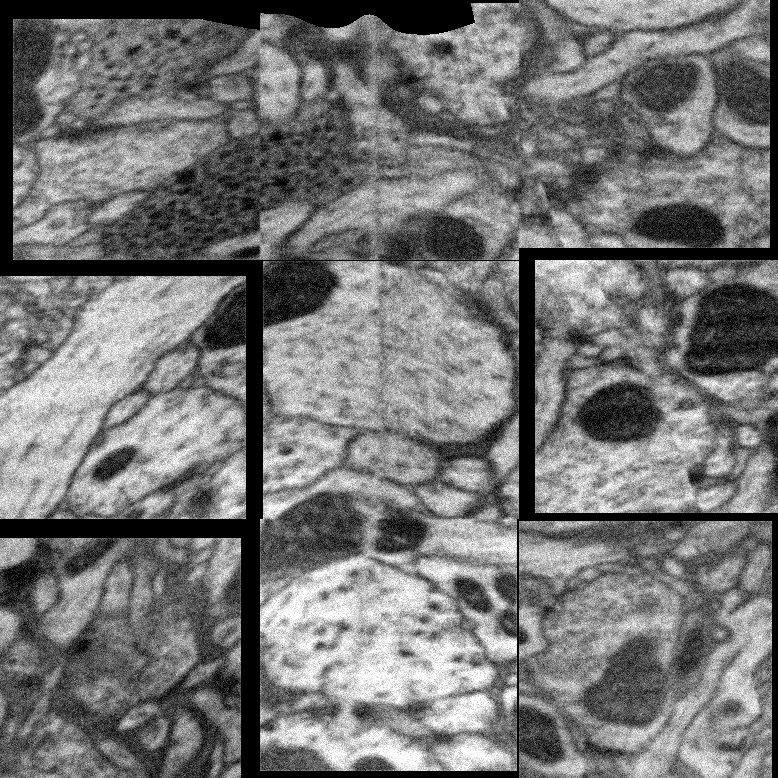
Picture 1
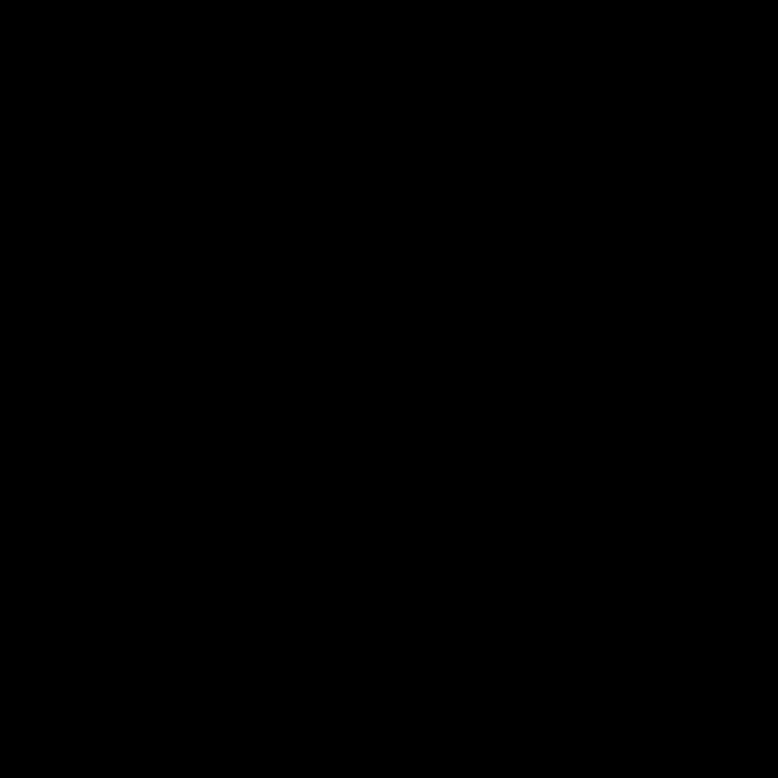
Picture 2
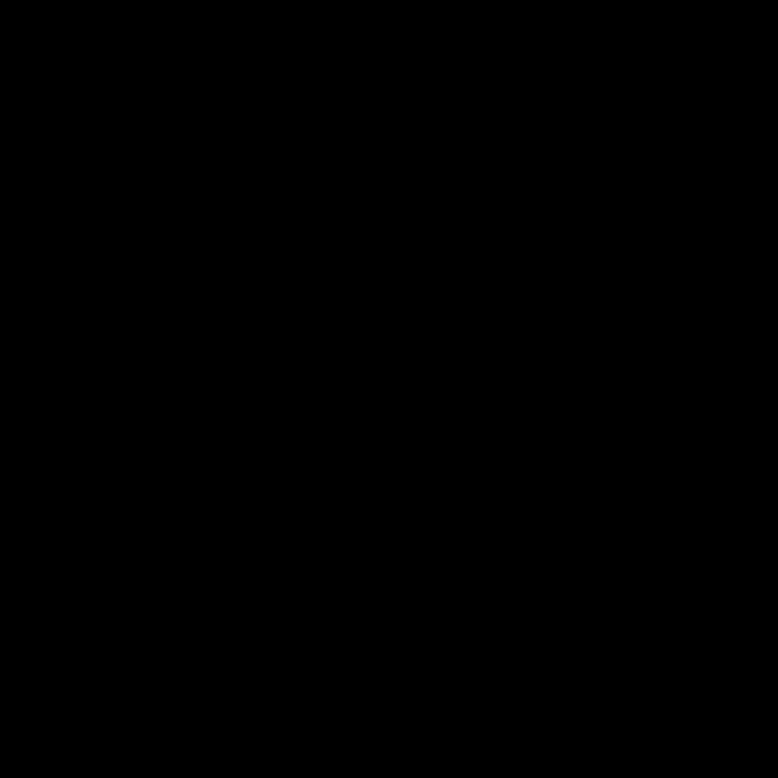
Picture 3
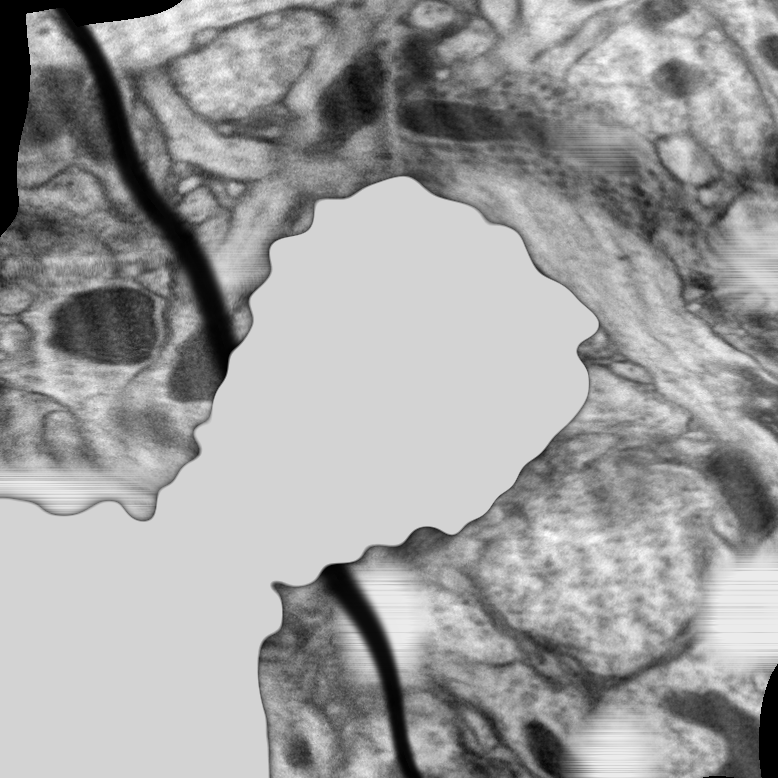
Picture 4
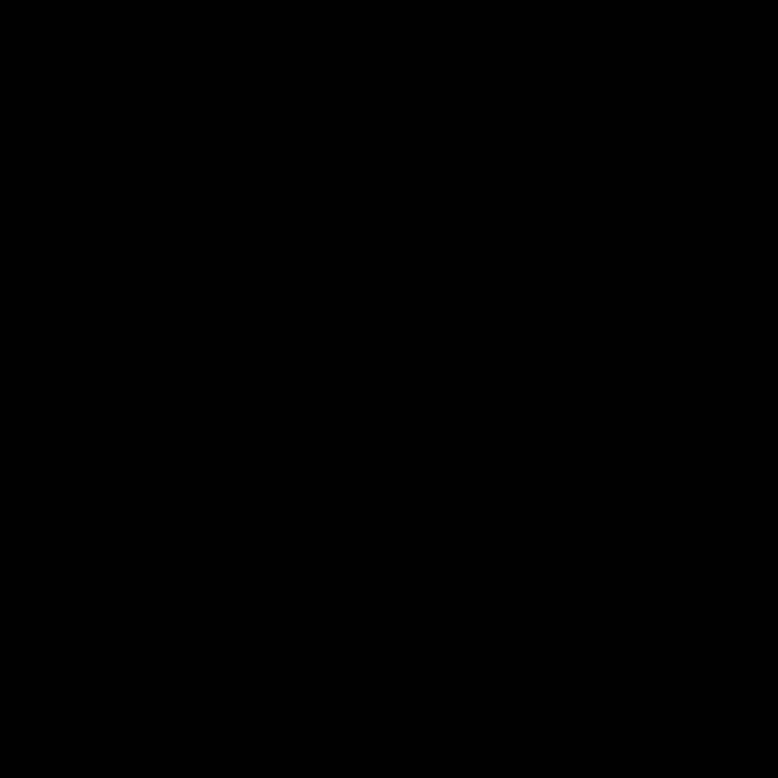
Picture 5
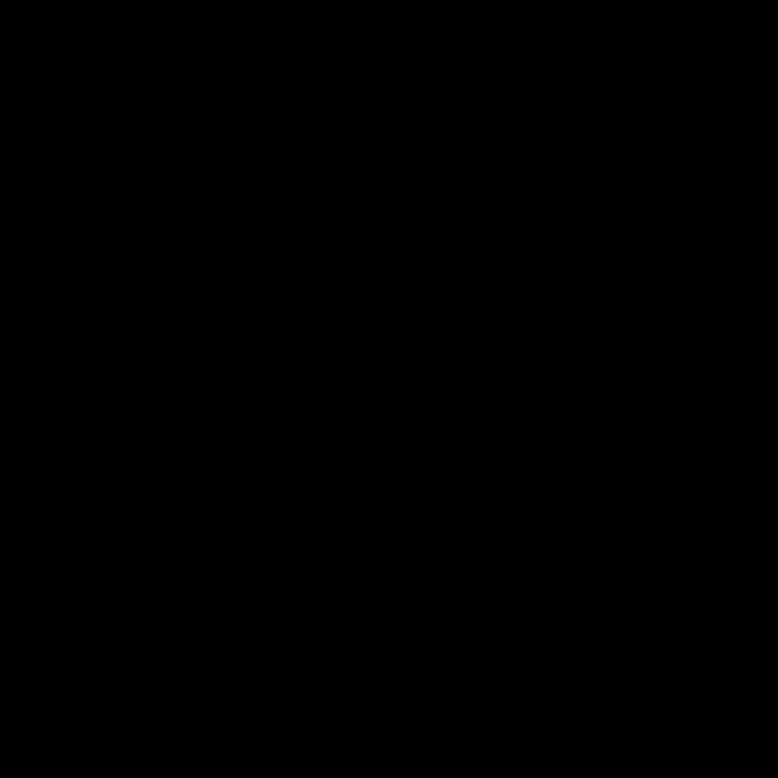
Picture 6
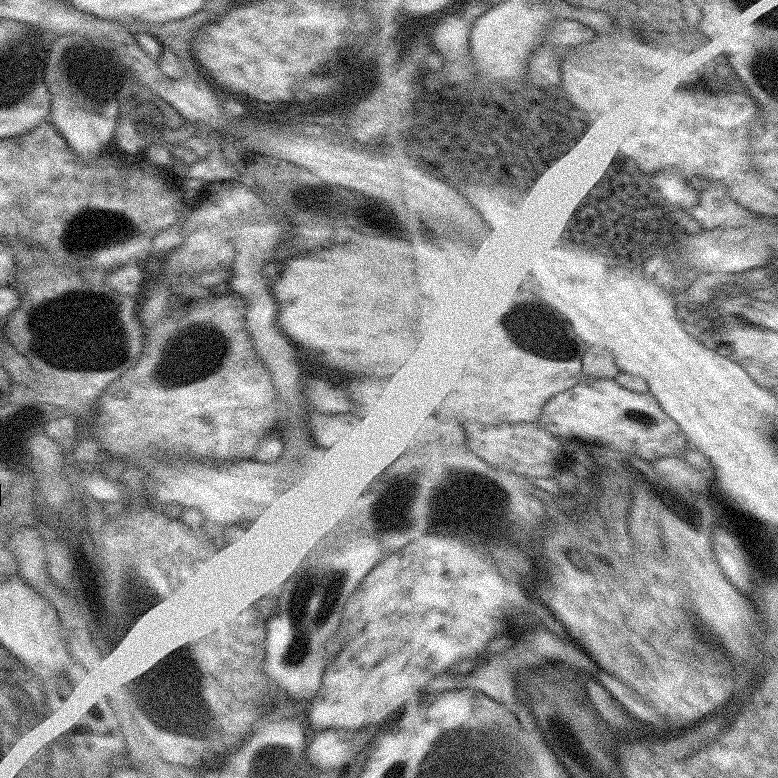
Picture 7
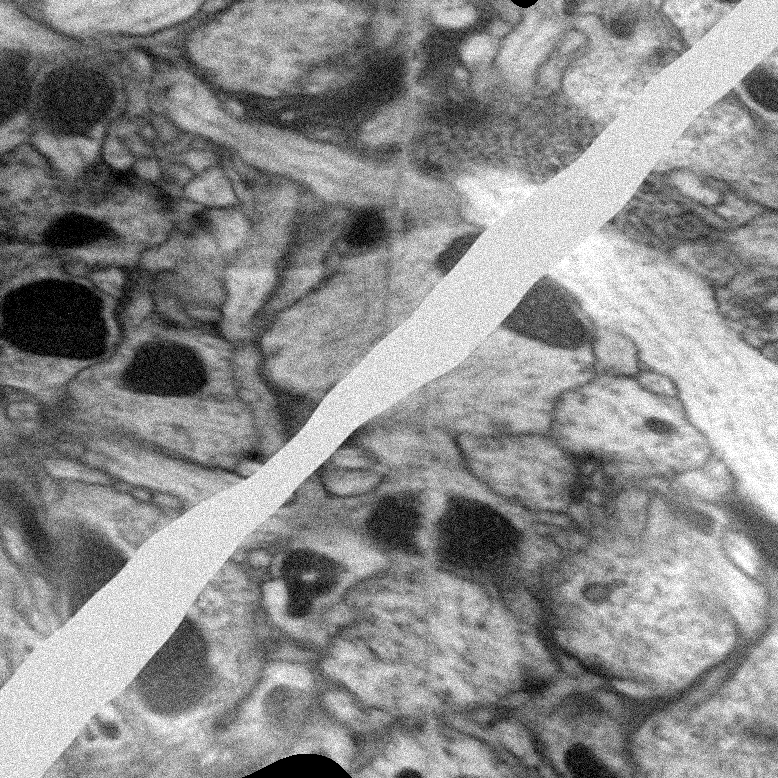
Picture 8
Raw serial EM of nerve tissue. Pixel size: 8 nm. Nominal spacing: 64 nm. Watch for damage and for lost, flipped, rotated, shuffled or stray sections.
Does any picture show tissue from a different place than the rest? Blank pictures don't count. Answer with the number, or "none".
none

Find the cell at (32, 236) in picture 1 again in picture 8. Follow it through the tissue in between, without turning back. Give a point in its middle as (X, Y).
(737, 208)

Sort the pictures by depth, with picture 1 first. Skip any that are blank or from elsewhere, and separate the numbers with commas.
1, 7, 8, 4

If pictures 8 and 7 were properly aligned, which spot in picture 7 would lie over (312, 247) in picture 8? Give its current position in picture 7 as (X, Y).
(316, 213)

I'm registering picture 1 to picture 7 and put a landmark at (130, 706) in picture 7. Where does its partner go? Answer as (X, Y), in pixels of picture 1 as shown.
(674, 711)

